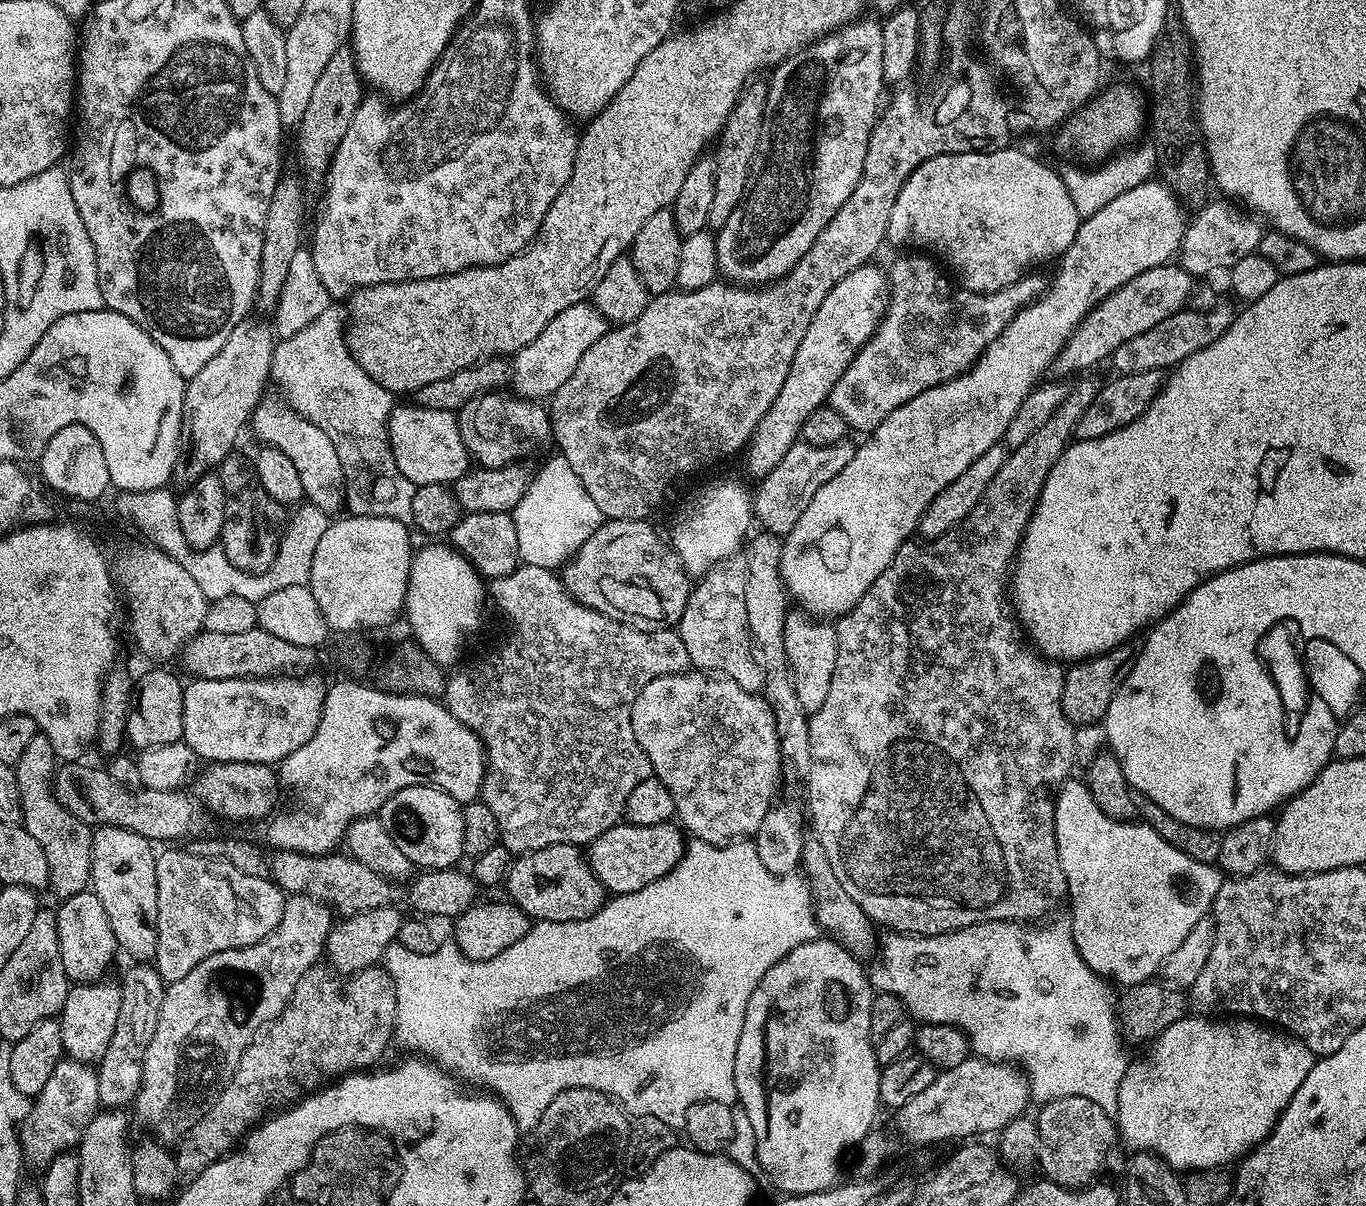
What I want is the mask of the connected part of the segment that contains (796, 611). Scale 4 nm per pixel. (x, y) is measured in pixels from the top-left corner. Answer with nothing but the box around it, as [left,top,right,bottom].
[784,606,838,714]

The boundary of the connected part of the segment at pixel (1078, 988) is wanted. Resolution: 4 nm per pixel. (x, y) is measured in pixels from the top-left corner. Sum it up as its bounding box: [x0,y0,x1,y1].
[870,919,1130,1117]

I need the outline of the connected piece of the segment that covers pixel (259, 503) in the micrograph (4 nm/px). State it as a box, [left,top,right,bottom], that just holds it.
[218,458,286,572]

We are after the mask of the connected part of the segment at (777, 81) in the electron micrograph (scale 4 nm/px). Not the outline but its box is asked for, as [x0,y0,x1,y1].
[715,18,886,286]

